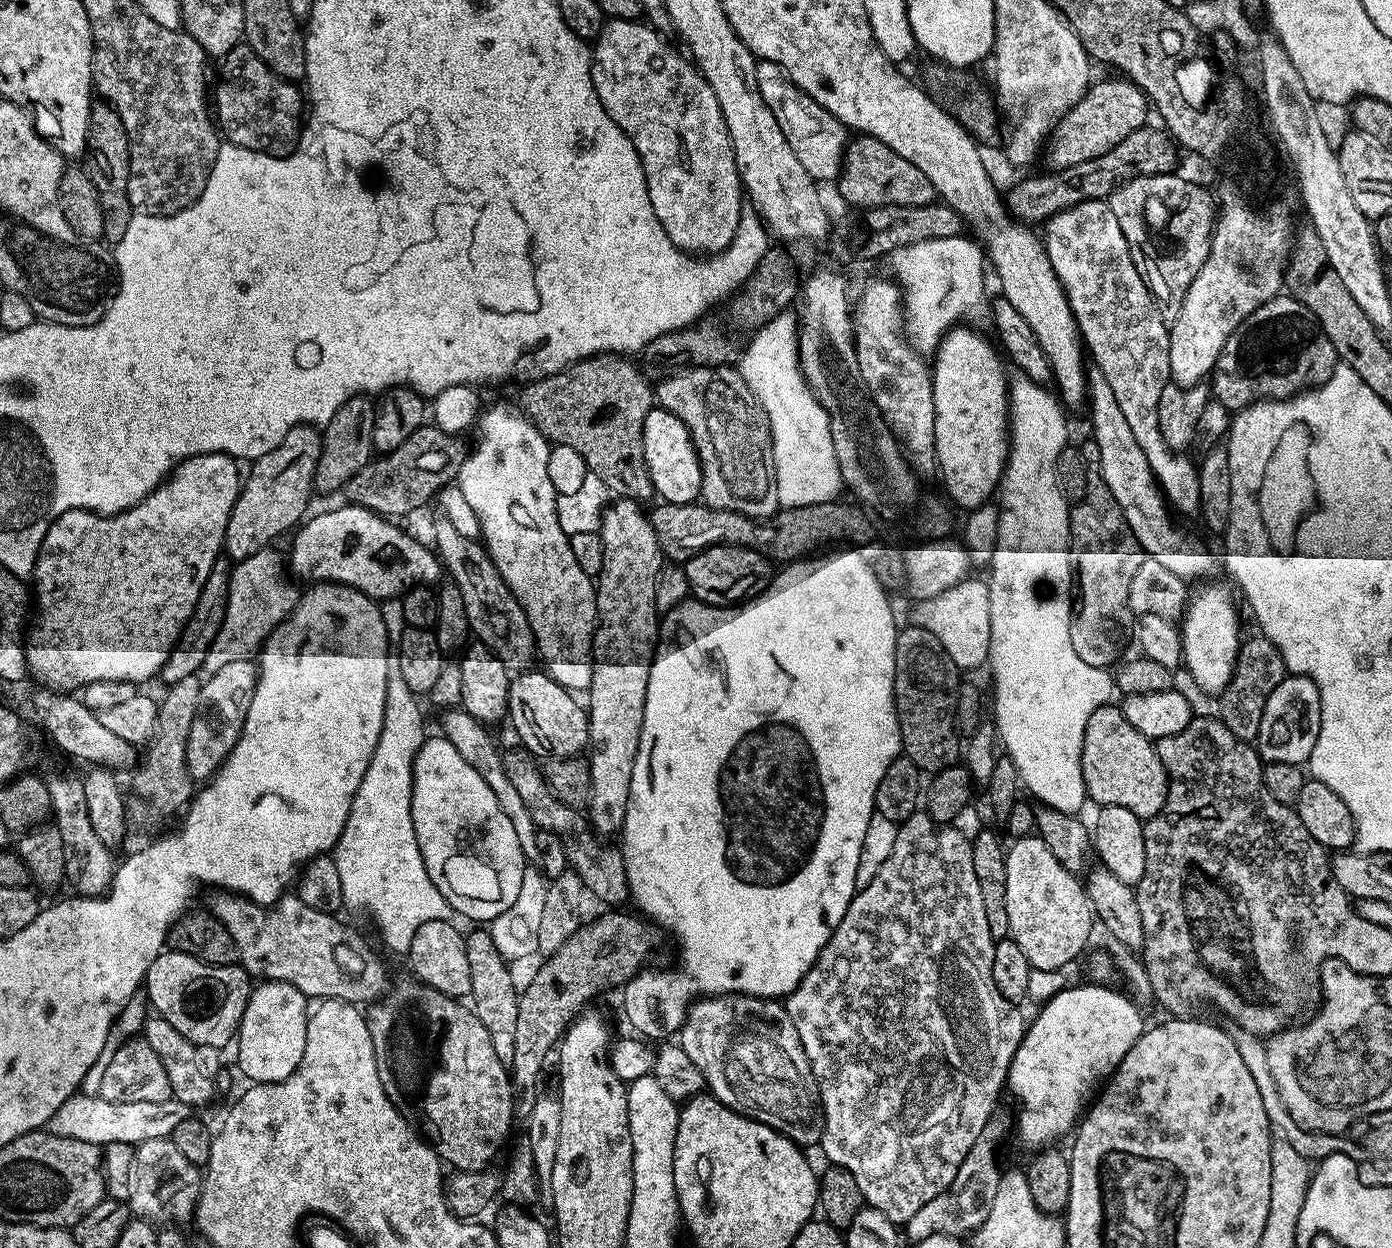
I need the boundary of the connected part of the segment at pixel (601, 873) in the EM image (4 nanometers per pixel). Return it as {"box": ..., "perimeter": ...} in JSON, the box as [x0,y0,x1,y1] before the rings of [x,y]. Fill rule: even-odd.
{"box":[504,750,630,906],"perimeter":[[[524,750],[519,751],[504,756],[504,769],[510,782],[514,782],[514,790],[518,790],[522,802],[526,802],[526,810],[530,810],[530,818],[534,818],[537,829],[553,832],[563,838],[569,869],[580,876],[585,889],[591,895],[593,892],[604,906],[624,906],[624,903],[629,903],[630,893],[623,851],[619,847],[611,848],[608,844],[600,845],[587,815],[581,809],[572,808],[560,801],[560,797],[548,785],[542,768],[536,765],[539,764],[537,757]]]}

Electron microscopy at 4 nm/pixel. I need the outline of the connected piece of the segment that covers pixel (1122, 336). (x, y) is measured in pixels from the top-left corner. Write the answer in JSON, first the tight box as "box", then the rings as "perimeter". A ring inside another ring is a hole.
{"box":[1042,200,1200,517],"perimeter":[[[1087,200],[1078,206],[1070,206],[1058,214],[1054,214],[1043,225],[1042,239],[1044,249],[1050,258],[1050,266],[1054,266],[1054,274],[1060,279],[1072,317],[1080,334],[1083,347],[1090,357],[1091,363],[1110,382],[1110,390],[1114,390],[1114,398],[1122,410],[1122,415],[1130,425],[1135,441],[1142,448],[1146,462],[1154,474],[1156,483],[1163,492],[1165,501],[1173,509],[1176,508],[1184,516],[1195,517],[1200,511],[1200,495],[1198,494],[1198,478],[1200,473],[1195,463],[1187,460],[1187,455],[1173,452],[1162,438],[1162,430],[1158,430],[1158,398],[1162,390],[1170,383],[1170,328],[1165,324],[1152,299],[1152,291],[1148,283],[1140,277],[1134,266],[1134,258],[1130,254],[1130,246],[1126,246],[1126,238],[1122,234],[1122,226],[1118,226],[1118,218],[1114,218],[1111,203],[1102,200]]]}

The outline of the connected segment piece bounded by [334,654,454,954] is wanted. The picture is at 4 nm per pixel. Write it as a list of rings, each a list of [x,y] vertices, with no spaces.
[[[395,654],[389,655],[388,666],[382,734],[362,778],[362,786],[354,794],[346,826],[334,849],[334,859],[338,878],[342,878],[344,908],[373,916],[385,946],[392,952],[407,954],[414,934],[418,934],[418,926],[435,920],[452,920],[454,913],[438,886],[430,882],[430,874],[426,874],[412,821],[412,767],[426,739],[424,712],[416,701],[417,693],[406,686],[396,668]]]

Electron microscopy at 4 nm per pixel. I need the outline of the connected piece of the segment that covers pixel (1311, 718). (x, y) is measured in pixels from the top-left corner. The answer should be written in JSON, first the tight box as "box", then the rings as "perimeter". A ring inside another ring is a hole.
{"box":[1254,674,1322,765],"perimeter":[[[1295,674],[1285,675],[1278,686],[1274,686],[1274,694],[1270,694],[1266,702],[1266,710],[1262,710],[1262,726],[1258,726],[1258,734],[1254,747],[1260,753],[1261,761],[1290,762],[1303,765],[1314,750],[1314,742],[1318,742],[1318,730],[1322,718],[1322,706],[1318,686],[1308,676]]]}

